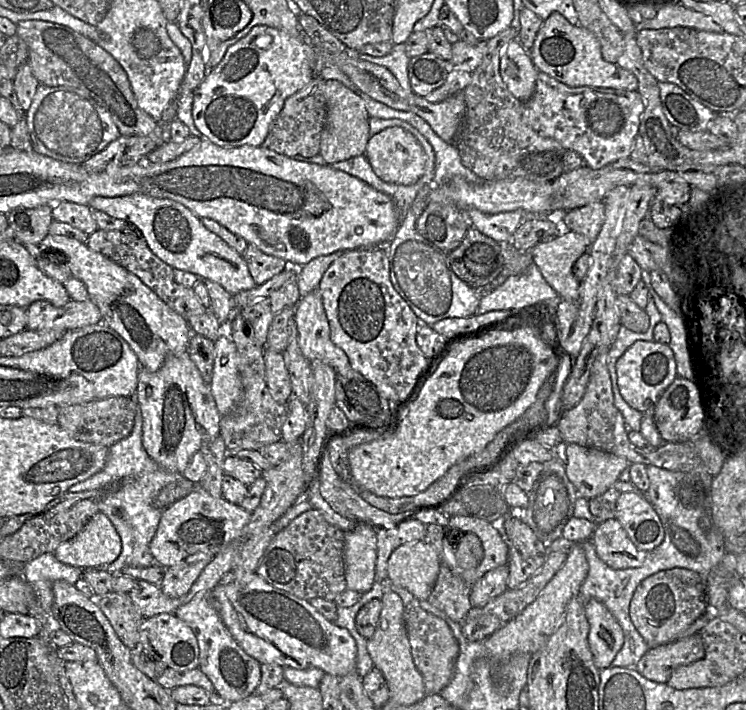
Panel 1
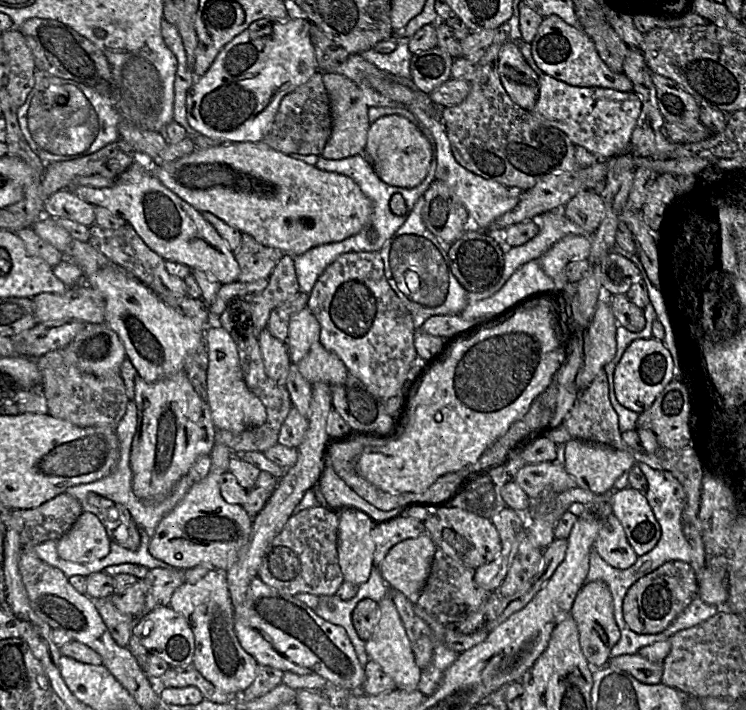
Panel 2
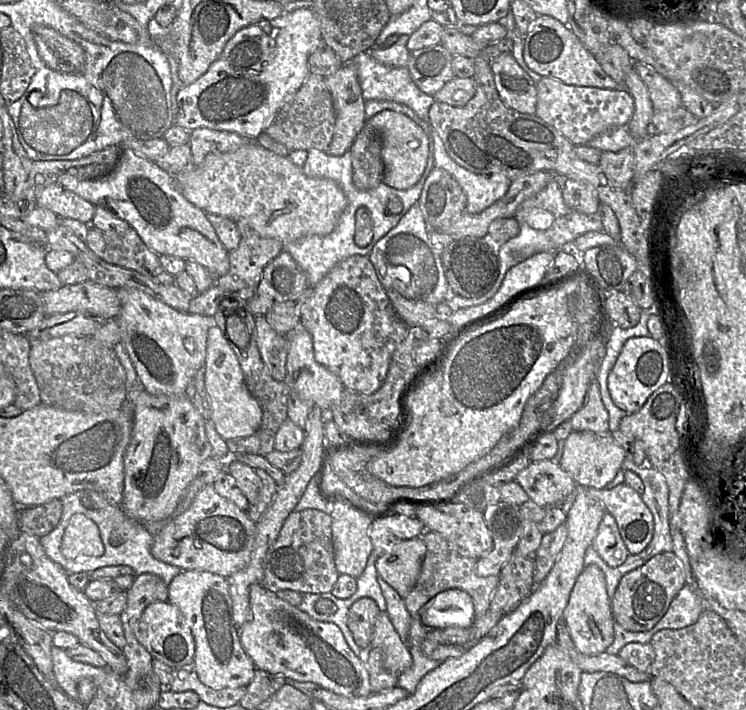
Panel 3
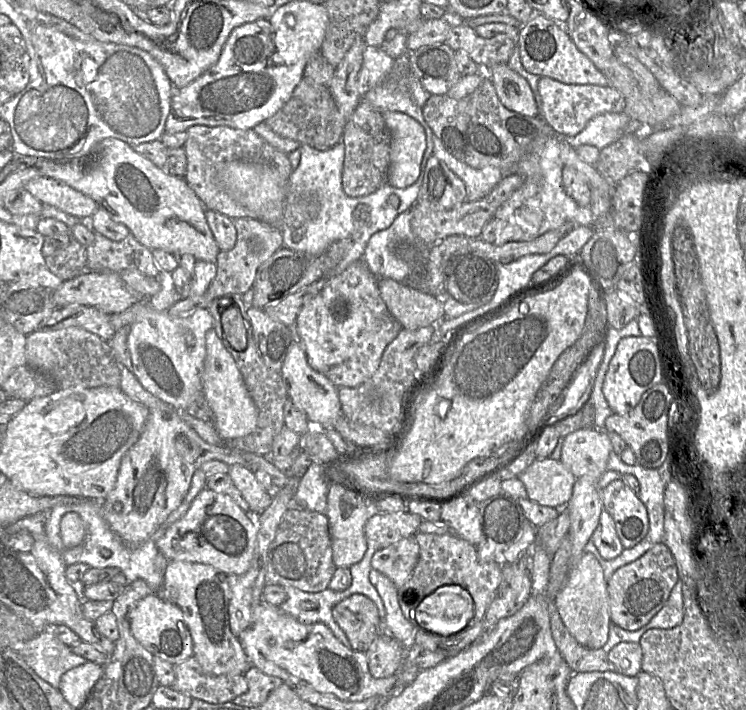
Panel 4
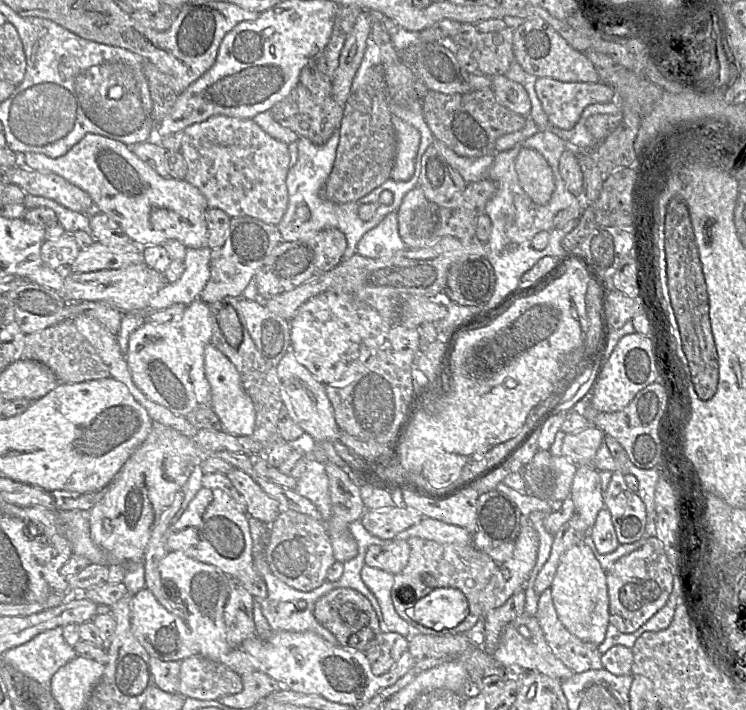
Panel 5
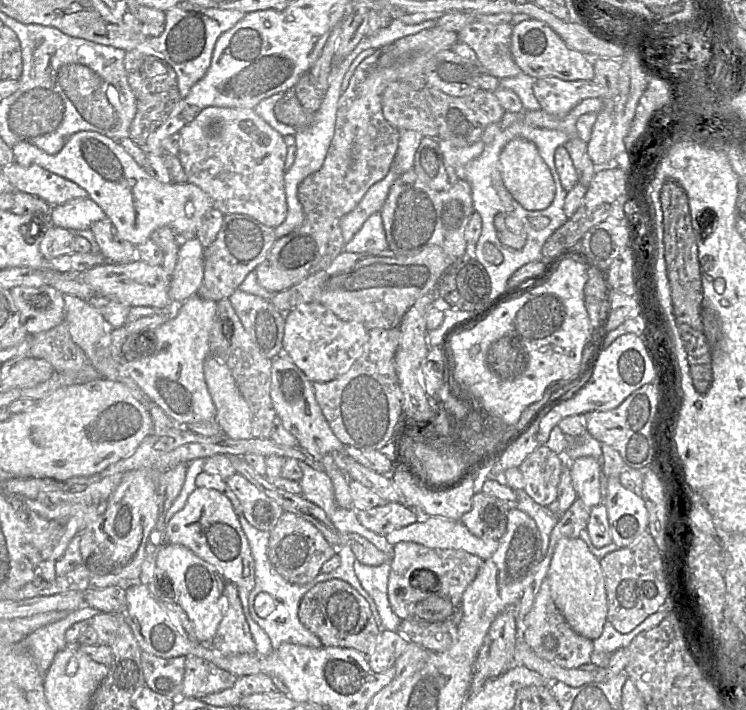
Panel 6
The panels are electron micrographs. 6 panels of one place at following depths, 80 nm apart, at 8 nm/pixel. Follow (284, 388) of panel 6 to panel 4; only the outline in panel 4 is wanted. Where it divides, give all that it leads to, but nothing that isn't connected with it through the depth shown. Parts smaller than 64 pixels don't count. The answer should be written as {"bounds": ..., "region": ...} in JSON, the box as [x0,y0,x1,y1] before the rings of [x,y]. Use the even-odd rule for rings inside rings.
{"bounds":[280,338,343,428],"region":[[[295,338],[289,346],[280,373],[286,382],[288,397],[307,419],[323,428],[334,427],[334,423],[343,415],[338,388],[309,365],[304,345],[298,338]]]}

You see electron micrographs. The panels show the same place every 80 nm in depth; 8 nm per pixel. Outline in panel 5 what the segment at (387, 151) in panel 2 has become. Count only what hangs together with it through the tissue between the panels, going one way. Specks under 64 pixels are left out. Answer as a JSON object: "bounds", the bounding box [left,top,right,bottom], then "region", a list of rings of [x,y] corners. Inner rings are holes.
{"bounds":[391,115,421,181],"region":[[[392,115],[391,121],[397,137],[396,155],[391,178],[395,181],[408,181],[415,171],[415,159],[421,135],[414,126],[395,115]]]}

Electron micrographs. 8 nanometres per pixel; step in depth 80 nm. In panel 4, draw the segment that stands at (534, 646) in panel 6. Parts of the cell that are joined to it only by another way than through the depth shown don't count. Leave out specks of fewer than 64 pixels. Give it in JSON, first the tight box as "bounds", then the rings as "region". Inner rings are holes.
{"bounds":[549,602,616,673],"region":[[[555,602],[549,603],[549,617],[551,634],[556,648],[572,671],[577,673],[593,671],[616,672],[615,666],[602,648],[589,649],[581,646],[570,634],[562,622]]]}

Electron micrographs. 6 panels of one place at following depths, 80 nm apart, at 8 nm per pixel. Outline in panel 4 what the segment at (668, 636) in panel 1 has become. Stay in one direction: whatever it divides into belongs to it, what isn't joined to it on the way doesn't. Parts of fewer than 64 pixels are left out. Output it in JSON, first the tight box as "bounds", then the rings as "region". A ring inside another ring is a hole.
{"bounds":[607,542,678,631],"region":[[[663,542],[655,544],[637,560],[618,568],[607,582],[611,622],[627,631],[642,628],[666,604],[678,581],[671,551]]]}

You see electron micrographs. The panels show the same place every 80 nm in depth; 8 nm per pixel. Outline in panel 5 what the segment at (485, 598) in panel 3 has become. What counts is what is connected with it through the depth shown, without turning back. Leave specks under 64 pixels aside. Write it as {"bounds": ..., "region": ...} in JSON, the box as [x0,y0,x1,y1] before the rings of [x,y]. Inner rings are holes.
{"bounds":[391,537,499,646],"region":[[[413,537],[406,540],[410,546],[410,557],[406,567],[394,575],[391,598],[398,615],[408,622],[413,621],[414,605],[437,588],[457,588],[463,592],[470,604],[470,615],[455,628],[438,633],[470,634],[471,642],[482,646],[483,618],[481,618],[481,593],[499,569],[499,565],[487,553],[473,544],[441,544],[432,540]]]}

